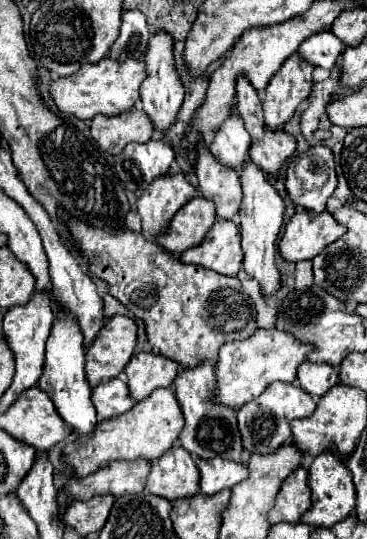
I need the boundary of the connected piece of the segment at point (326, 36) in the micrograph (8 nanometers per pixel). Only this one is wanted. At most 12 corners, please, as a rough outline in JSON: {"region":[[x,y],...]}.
{"region":[[332,32],[312,34],[298,48],[302,60],[328,70],[342,42]]}

